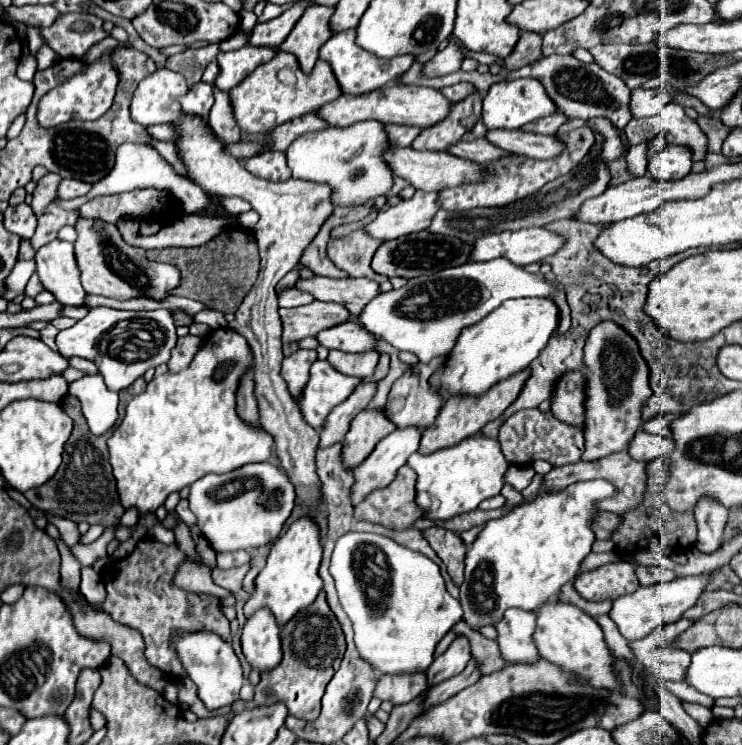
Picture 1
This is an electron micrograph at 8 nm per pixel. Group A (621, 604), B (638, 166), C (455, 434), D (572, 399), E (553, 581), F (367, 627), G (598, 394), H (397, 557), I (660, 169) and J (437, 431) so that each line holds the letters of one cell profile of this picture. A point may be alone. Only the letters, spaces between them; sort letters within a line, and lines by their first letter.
A
B
C J
D
E
F H
G
I

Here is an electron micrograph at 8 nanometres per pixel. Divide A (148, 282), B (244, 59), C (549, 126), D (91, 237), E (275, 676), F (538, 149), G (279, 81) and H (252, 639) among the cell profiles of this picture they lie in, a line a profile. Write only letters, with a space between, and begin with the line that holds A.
A D
B
C
E
F
G
H

